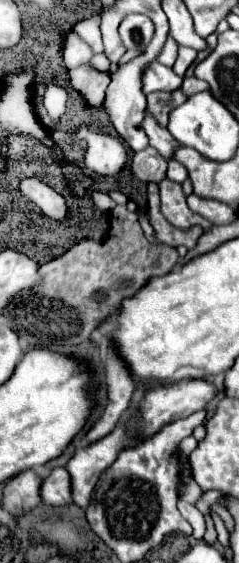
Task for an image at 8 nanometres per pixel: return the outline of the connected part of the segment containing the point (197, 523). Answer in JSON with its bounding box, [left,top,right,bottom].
[178,502,206,540]

